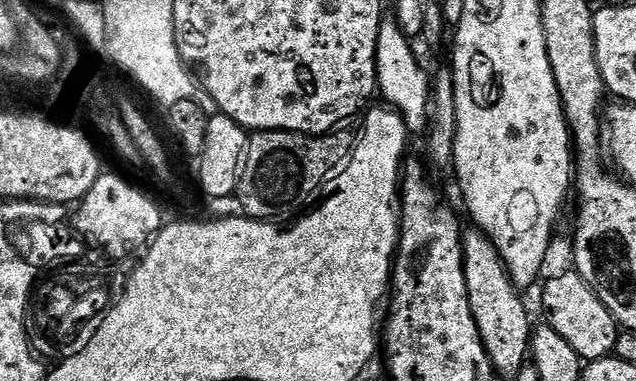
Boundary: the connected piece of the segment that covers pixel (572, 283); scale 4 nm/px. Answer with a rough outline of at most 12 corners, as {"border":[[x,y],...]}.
{"border":[[581,275],[545,287],[548,326],[582,360],[616,352],[619,324]]}

